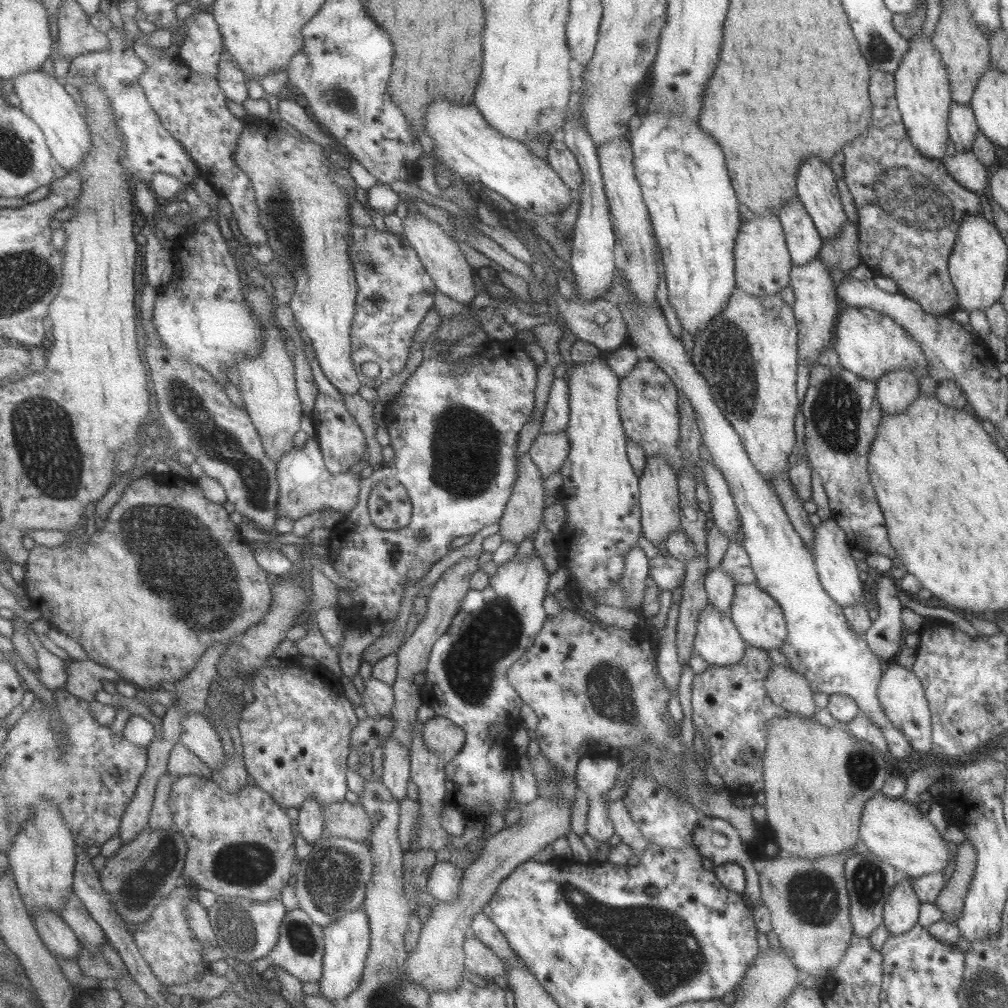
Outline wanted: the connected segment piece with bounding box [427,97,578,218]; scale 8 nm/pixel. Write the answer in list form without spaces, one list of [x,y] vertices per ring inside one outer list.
[[[438,97],[429,108],[428,133],[436,142],[434,156],[450,165],[468,183],[483,182],[514,204],[540,216],[564,212],[577,196],[564,177],[545,158],[539,157],[524,141],[506,136],[494,128],[476,104],[458,104]]]

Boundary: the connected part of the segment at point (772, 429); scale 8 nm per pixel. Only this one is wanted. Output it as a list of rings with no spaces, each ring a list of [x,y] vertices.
[[[737,286],[728,301],[728,307],[710,320],[694,339],[694,368],[708,381],[716,404],[732,425],[732,429],[738,433],[754,468],[770,482],[775,474],[789,472],[788,457],[796,450],[794,418],[799,402],[796,386],[799,344],[800,333],[794,310],[779,293],[752,296]]]

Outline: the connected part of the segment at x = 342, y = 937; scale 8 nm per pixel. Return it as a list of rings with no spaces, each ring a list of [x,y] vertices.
[[[362,906],[339,922],[325,928],[327,953],[325,971],[320,982],[321,994],[335,1003],[344,1003],[346,999],[362,986],[367,960],[372,948],[372,918],[368,917],[366,908]]]

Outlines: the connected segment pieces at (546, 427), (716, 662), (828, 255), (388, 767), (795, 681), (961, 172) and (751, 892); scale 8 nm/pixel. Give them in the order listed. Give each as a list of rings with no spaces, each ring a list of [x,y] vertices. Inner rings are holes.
[[[556,378],[541,424],[541,434],[562,433],[571,423],[571,384],[566,378]]]
[[[709,604],[697,620],[695,650],[709,666],[730,666],[742,660],[747,642],[734,626],[731,615]]]
[[[847,219],[847,223],[838,236],[823,241],[819,257],[830,273],[835,268],[846,271],[860,266],[863,262],[859,251],[857,225]]]
[[[393,736],[384,744],[384,782],[392,793],[396,794],[398,801],[408,798],[408,786],[413,780],[413,755],[412,749],[406,748],[397,738]]]
[[[773,665],[765,678],[765,685],[774,704],[793,714],[813,716],[818,707],[814,703],[808,679],[792,667]]]
[[[972,150],[956,152],[956,154],[952,157],[946,155],[942,161],[945,164],[945,167],[948,169],[949,175],[956,182],[960,183],[962,186],[966,187],[972,192],[978,194],[987,194],[989,188],[990,170],[979,162]]]
[[[702,815],[700,821],[696,824],[693,830],[694,847],[700,852],[702,858],[712,868],[715,868],[725,863],[737,863],[745,870],[745,877],[747,878],[747,885],[743,892],[744,902],[750,907],[763,902],[761,893],[761,884],[759,883],[759,873],[756,863],[750,858],[746,850],[746,846],[742,845],[738,831],[730,825],[730,822],[722,818],[712,818],[710,816]]]

